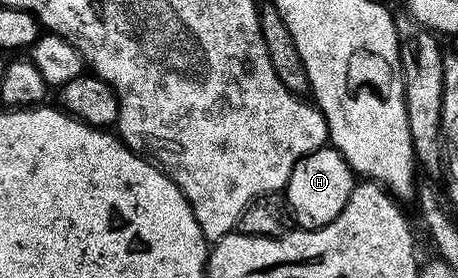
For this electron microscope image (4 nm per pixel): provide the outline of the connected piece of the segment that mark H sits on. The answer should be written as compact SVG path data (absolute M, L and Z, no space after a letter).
M330 145L321 146L313 153L301 157L297 165L293 165L293 173L289 173L285 188L285 198L296 224L305 231L329 225L329 221L333 221L341 213L341 209L345 209L349 193L356 182L355 172Z

